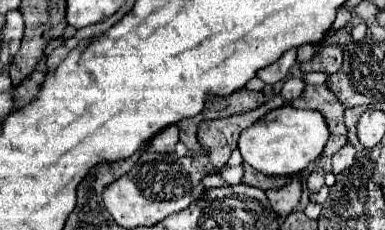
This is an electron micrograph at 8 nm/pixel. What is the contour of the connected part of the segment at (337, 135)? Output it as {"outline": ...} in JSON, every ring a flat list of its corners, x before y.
{"outline":[[306,86,304,96,294,100,292,106,318,110,326,118,332,134,330,134,328,144,324,148,324,156,336,154,348,142,346,140,346,126,344,126,344,118,342,118,344,106,340,104,340,100,326,86]]}

